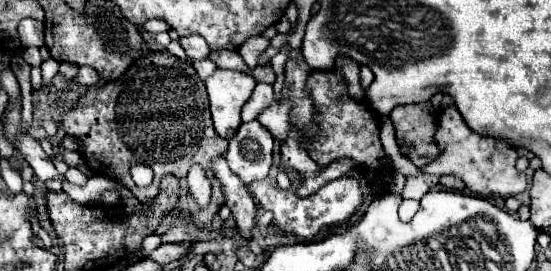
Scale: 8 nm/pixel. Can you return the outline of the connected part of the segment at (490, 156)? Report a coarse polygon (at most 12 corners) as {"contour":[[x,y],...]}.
{"contour":[[457,107],[437,117],[439,157],[407,177],[421,199],[455,175],[477,195],[515,197],[515,147],[473,133]]}

